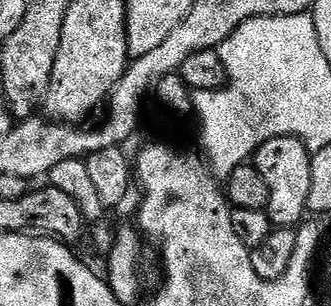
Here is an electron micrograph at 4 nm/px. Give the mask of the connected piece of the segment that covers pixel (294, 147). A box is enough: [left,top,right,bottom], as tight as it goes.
[253,136,313,228]

